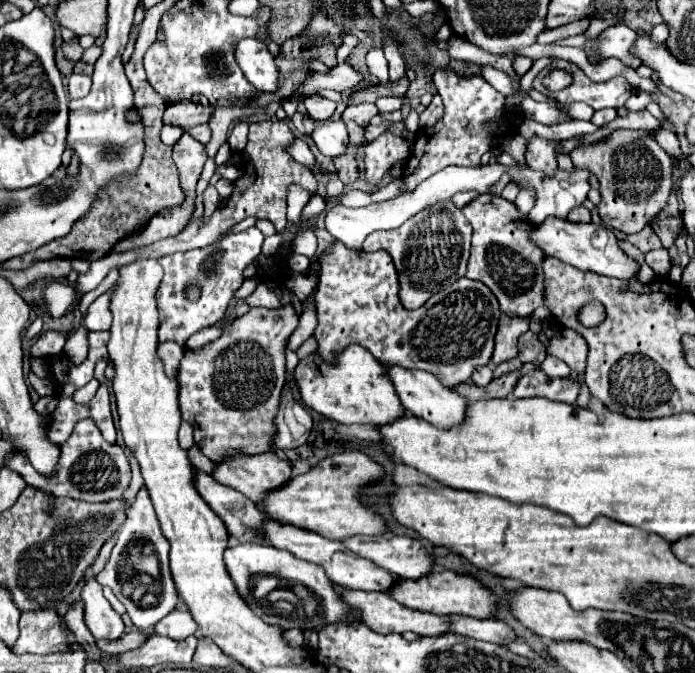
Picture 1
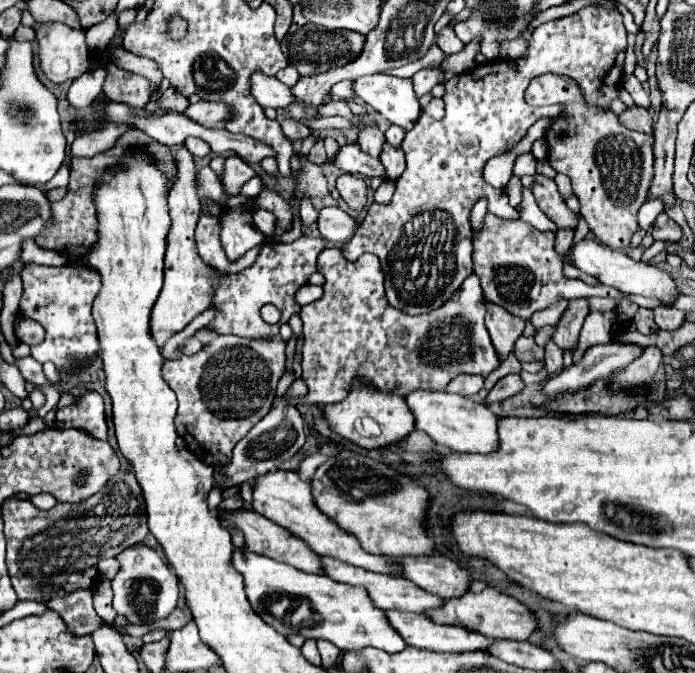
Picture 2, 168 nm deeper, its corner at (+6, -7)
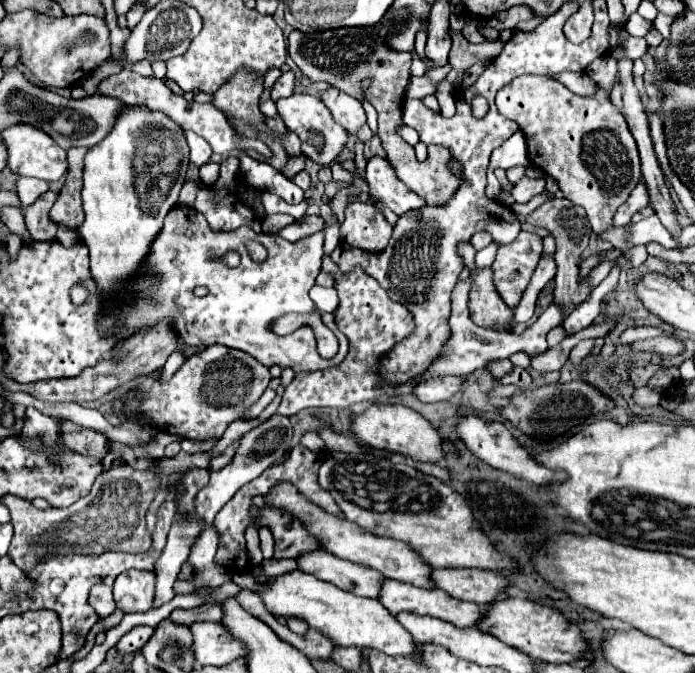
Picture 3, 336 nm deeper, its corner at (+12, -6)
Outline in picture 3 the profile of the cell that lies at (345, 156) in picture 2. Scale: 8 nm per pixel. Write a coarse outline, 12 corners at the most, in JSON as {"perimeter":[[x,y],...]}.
{"perimeter":[[370,158],[370,198],[396,216],[426,202],[410,192],[384,158]]}

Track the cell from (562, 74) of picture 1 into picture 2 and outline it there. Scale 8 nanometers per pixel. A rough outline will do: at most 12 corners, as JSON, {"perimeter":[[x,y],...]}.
{"perimeter":[[538,75],[526,101],[564,105],[548,161],[600,243],[624,251],[654,177],[654,135]]}

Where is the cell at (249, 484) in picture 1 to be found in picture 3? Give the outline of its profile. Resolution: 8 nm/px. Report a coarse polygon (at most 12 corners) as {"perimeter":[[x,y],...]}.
{"perimeter":[[290,482],[266,500],[294,514],[324,548],[386,578],[434,588],[406,542],[320,510]]}

